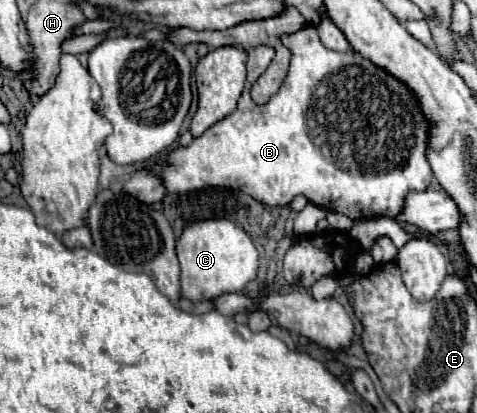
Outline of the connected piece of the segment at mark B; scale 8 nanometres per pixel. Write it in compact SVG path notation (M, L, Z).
M329 17L321 19L317 29L309 25L293 35L281 35L281 43L291 49L291 65L279 93L261 107L251 101L249 89L273 61L275 49L265 45L249 49L247 81L235 113L209 127L201 137L193 139L191 145L175 149L165 163L153 165L163 177L165 189L169 193L183 193L205 187L229 187L251 195L267 207L283 207L289 205L293 197L305 195L309 203L325 211L343 213L355 221L395 217L401 211L401 201L407 191L425 191L433 177L429 161L425 159L431 123L425 119L417 95L403 81L351 51L343 31Z

